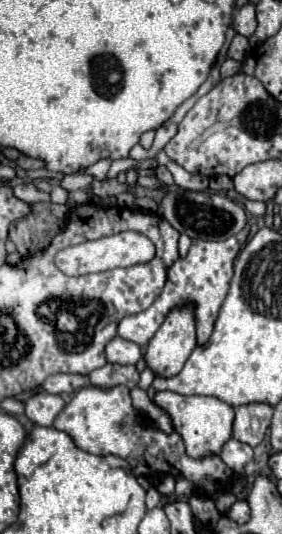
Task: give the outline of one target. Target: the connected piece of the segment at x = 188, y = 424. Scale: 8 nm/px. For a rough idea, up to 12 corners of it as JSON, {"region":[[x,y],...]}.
{"region":[[160,391],[190,457],[220,453],[234,409],[216,397]]}

